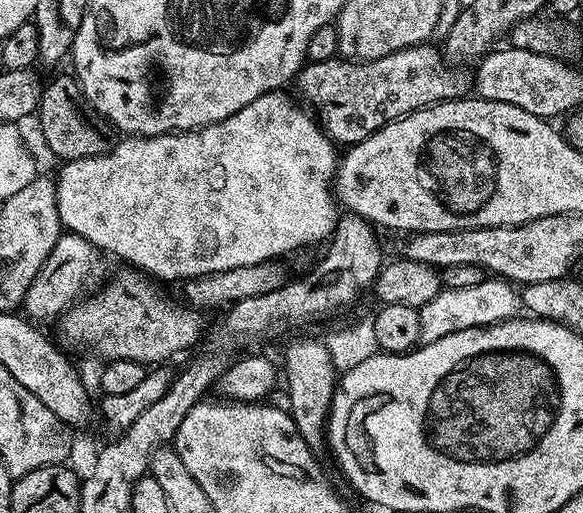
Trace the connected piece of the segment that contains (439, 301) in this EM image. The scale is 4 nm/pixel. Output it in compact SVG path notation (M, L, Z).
M483 278L480 286L468 286L464 290L443 288L423 308L418 309L422 327L422 344L431 344L456 330L479 328L499 324L501 320L512 320L519 315L520 296L515 285L501 278Z

